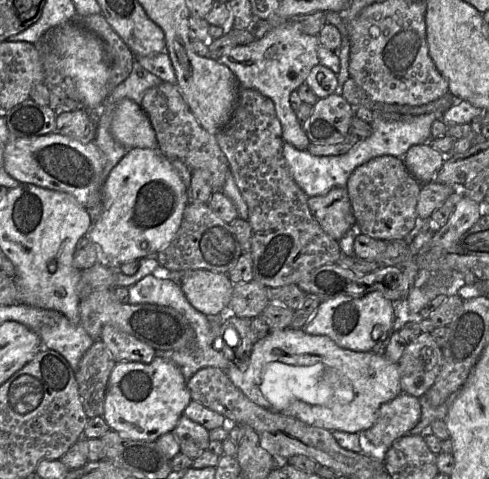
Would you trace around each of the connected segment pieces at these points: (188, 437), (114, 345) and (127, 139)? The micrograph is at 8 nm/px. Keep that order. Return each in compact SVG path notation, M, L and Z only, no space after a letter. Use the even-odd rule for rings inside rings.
M184 414L171 433L179 443L180 452L192 460L199 457L209 447L209 431Z
M110 325L103 327L100 341L105 344L116 363L149 364L156 357L156 351L151 346Z
M130 99L113 108L111 133L126 149L158 149L155 130L142 106Z

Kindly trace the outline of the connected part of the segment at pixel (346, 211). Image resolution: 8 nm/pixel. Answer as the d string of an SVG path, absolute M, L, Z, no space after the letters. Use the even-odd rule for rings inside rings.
M337 186L326 195L308 199L310 211L321 228L339 241L346 233L356 228L356 219L346 187Z

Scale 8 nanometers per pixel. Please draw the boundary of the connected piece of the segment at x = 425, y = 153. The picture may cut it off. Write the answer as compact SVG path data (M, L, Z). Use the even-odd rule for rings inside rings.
M428 144L414 145L408 149L403 161L408 171L419 183L433 181L444 164L445 153Z

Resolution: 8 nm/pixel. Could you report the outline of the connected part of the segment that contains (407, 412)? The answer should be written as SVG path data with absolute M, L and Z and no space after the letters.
M402 392L395 399L384 403L373 426L360 433L375 447L389 448L408 435L420 421L421 414L419 398Z

